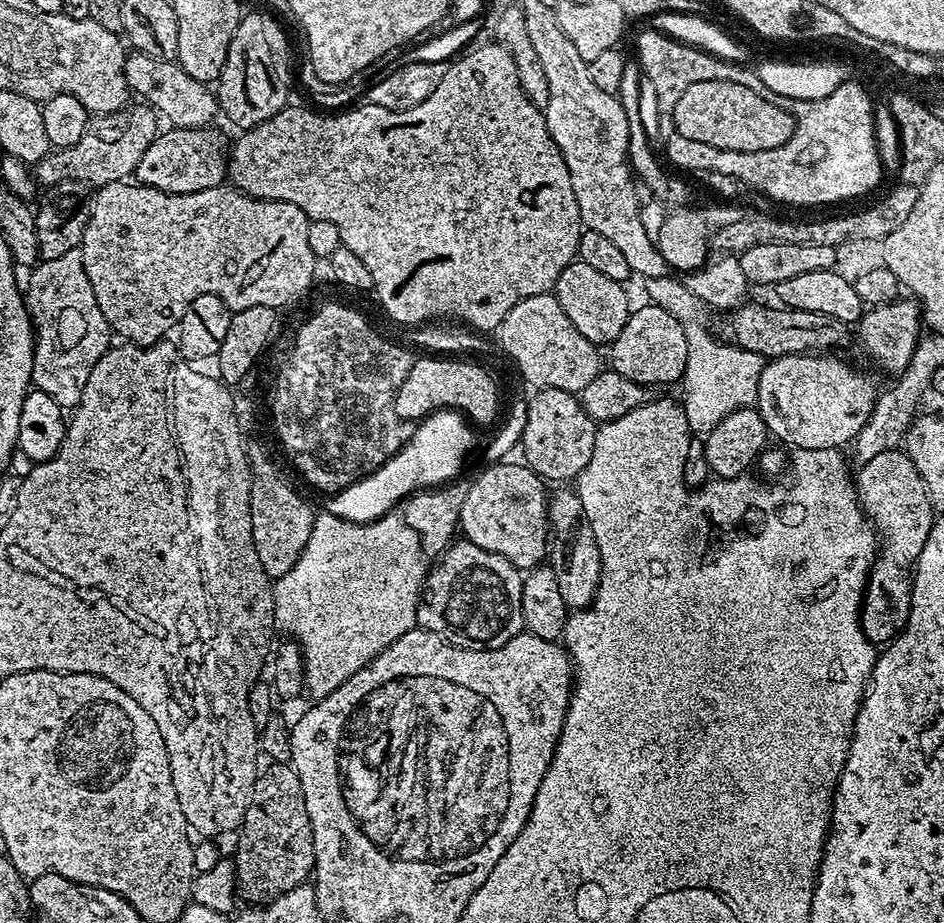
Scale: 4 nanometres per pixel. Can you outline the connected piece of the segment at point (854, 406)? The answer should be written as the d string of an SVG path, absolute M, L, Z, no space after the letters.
M799 354L797 356L778 356L769 359L763 365L758 378L755 407L760 409L762 422L766 422L769 433L776 436L781 445L789 449L805 448L822 450L823 448L843 449L855 441L875 409L878 389L860 372L855 372L848 364L843 364L836 354Z

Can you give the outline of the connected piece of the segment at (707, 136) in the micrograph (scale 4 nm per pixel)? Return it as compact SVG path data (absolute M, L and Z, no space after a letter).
M729 80L694 82L694 86L689 86L682 93L682 98L678 98L670 123L676 127L674 130L676 136L686 138L690 142L706 142L706 146L714 146L718 150L738 150L739 152L762 150L765 152L775 150L778 146L785 144L791 136L796 135L796 120L783 103L769 98L765 93L755 92L746 86L738 86L738 82Z

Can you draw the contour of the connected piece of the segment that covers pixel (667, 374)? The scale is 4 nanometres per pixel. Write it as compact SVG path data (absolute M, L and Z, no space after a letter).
M644 302L640 309L629 315L622 334L614 338L606 352L611 371L630 378L632 382L649 386L680 382L686 370L686 336L678 319L660 309L656 304Z

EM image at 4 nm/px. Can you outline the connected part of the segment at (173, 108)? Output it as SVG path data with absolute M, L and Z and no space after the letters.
M132 50L124 57L124 77L129 93L137 92L137 97L163 119L165 116L173 128L207 128L218 116L217 93L209 85L190 78L179 62L156 60L150 54Z

